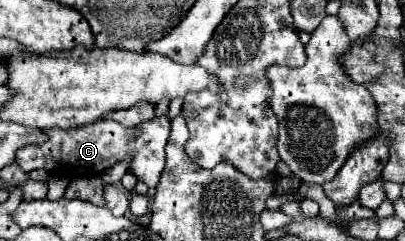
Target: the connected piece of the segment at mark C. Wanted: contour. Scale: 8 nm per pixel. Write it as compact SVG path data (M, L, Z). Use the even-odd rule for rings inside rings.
M155 116L151 120L145 120L133 128L125 128L123 124L115 124L115 120L99 120L97 124L89 124L85 128L51 128L45 134L49 140L41 146L25 146L17 151L17 164L25 170L47 170L57 176L65 178L79 178L79 176L93 176L101 174L107 168L119 164L125 160L125 156L133 156L129 162L129 170L133 176L147 186L155 188L161 176L161 170L165 168L165 144L169 138L171 124L165 116ZM139 132L139 136L135 136Z

